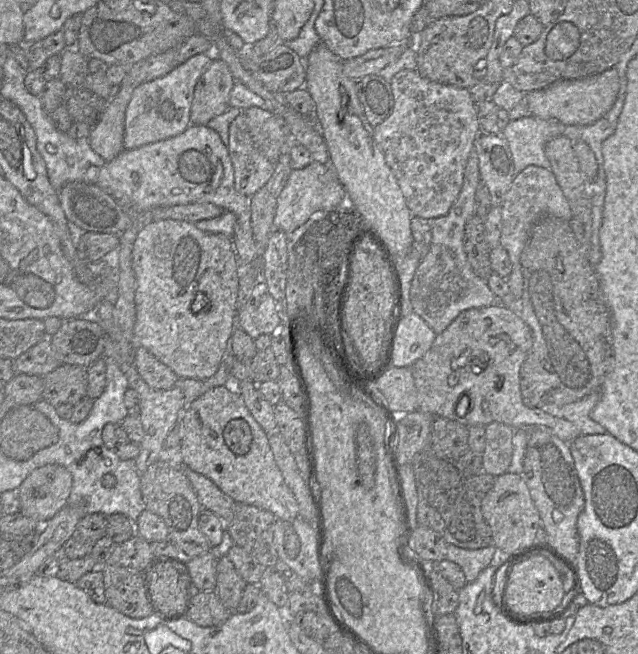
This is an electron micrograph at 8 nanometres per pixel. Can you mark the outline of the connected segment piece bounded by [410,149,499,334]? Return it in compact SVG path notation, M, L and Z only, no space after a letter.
M474 149L468 158L463 185L457 199L446 215L432 219L429 251L421 259L412 280L410 300L413 311L423 318L436 334L443 332L461 312L493 306L499 302L487 281L474 273L463 245L466 223L475 215L475 193L480 181L479 160Z

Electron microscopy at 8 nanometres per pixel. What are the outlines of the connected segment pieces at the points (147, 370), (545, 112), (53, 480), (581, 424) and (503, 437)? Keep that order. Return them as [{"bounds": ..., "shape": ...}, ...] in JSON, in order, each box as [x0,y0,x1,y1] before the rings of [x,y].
[{"bounds":[134,347,179,390],"shape":[[[134,347],[134,365],[139,375],[153,389],[167,390],[175,386],[179,377],[146,348]]]},{"bounds":[524,67,619,125],"shape":[[[615,67],[578,80],[561,80],[541,89],[528,92],[524,101],[532,116],[556,120],[564,125],[589,125],[602,118],[613,106],[619,92],[619,76]]]},{"bounds":[18,464,72,524],"shape":[[[47,464],[33,470],[18,490],[20,513],[44,524],[68,504],[72,475],[63,466]]]},{"bounds":[560,387,606,435],"shape":[[[600,387],[583,399],[560,407],[562,418],[575,424],[581,435],[601,435],[606,430],[590,418],[592,409],[600,399]]]},{"bounds":[482,422,514,477],"shape":[[[500,422],[485,426],[482,471],[494,477],[508,472],[513,452],[514,429]]]}]

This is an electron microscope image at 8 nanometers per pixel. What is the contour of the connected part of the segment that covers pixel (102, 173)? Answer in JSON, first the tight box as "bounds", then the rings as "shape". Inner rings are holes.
{"bounds":[96,124,258,265],"shape":[[[190,124],[174,137],[124,149],[99,168],[96,184],[133,212],[191,203],[215,204],[236,217],[232,241],[239,265],[250,265],[258,257],[251,225],[250,197],[236,191],[228,147],[207,125]]]}

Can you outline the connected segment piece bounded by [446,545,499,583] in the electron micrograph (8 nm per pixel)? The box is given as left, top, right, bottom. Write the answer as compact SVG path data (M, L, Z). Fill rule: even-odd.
M447 545L446 559L462 569L466 582L469 583L474 581L485 568L492 565L498 553L493 545L474 550Z

